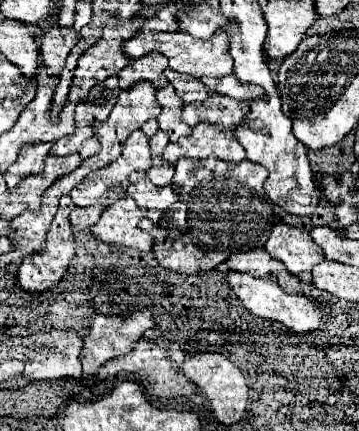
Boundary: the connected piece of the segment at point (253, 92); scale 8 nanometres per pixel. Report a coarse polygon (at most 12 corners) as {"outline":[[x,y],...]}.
{"outline":[[233,75],[203,77],[201,83],[239,101],[263,97],[263,89],[243,85]]}

